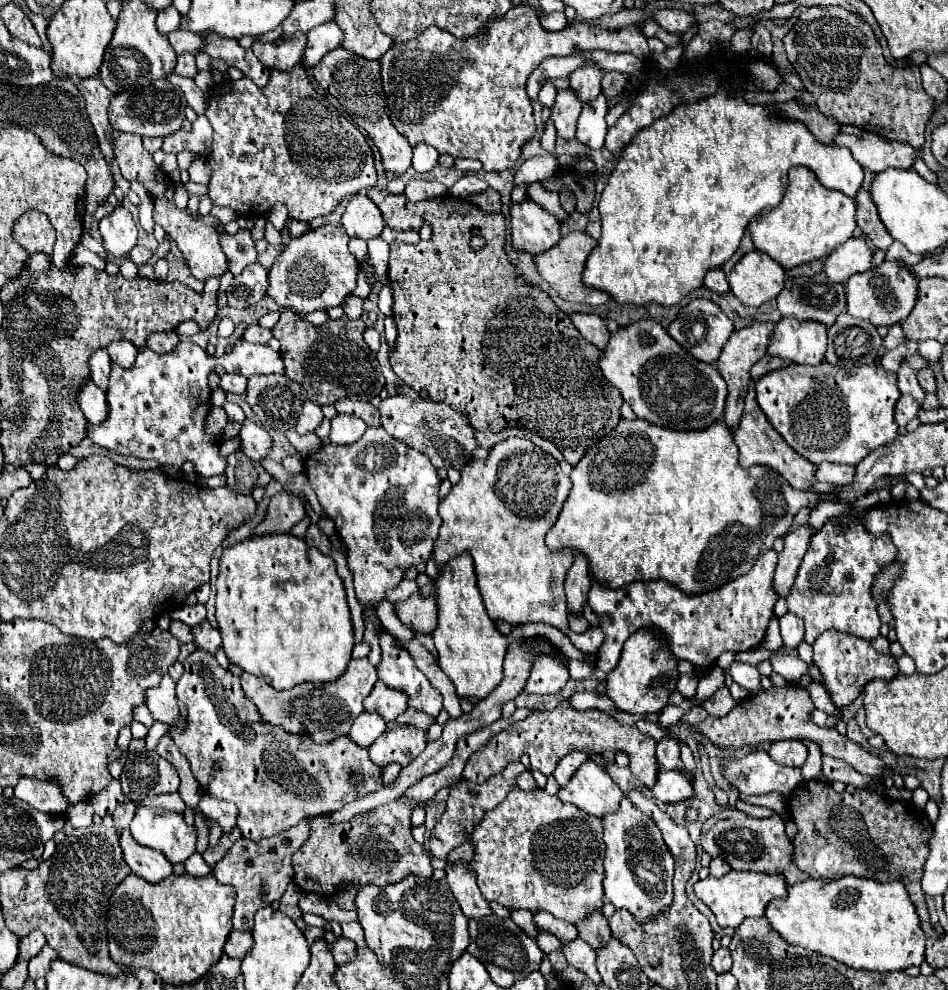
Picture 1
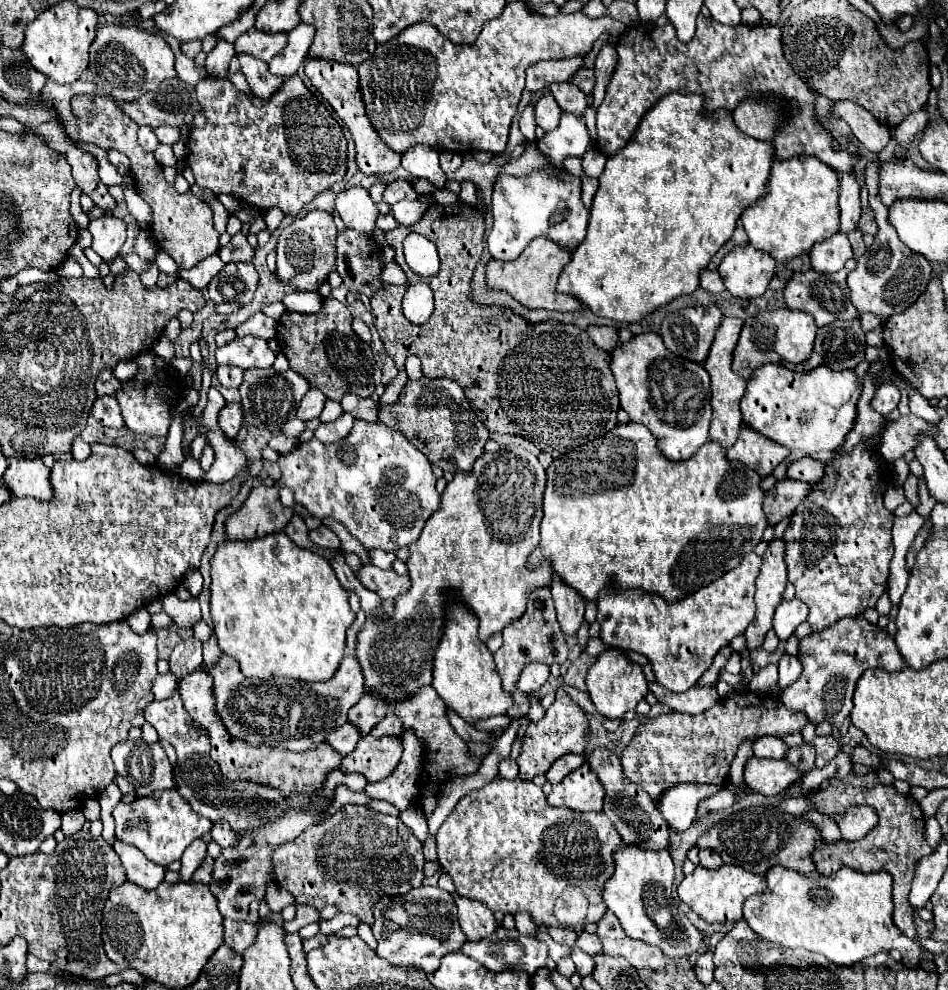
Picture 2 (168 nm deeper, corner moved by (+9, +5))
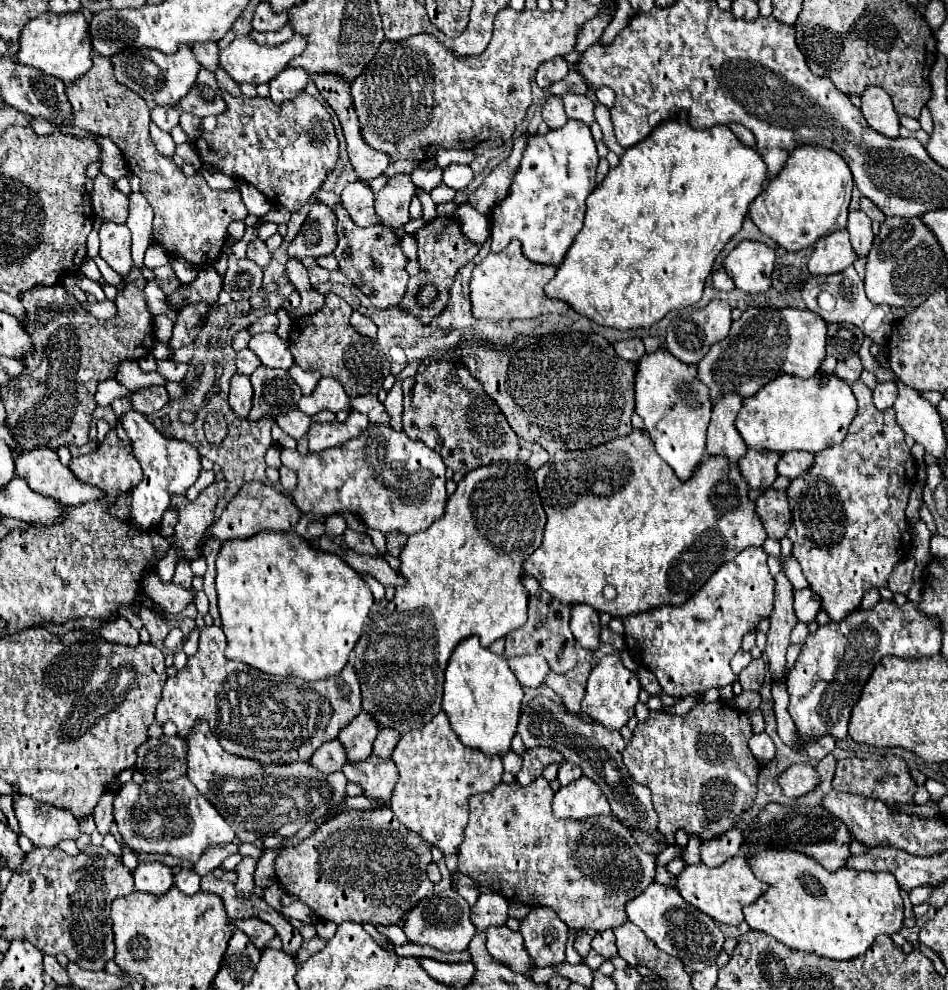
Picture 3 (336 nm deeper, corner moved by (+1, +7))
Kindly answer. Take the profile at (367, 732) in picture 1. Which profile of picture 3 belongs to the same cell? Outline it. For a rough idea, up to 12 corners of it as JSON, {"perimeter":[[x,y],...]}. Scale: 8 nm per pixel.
{"perimeter":[[338,740],[322,744],[308,764],[324,774],[346,764]]}

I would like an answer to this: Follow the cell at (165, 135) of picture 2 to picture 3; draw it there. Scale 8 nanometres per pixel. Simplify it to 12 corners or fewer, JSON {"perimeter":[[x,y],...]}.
{"perimeter":[[166,106],[152,108],[152,122],[164,132],[178,126],[180,112]]}

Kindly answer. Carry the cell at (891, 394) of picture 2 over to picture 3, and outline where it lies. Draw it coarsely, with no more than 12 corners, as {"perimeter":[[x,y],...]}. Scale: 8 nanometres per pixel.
{"perimeter":[[894,382],[876,384],[874,406],[892,408],[898,390]]}

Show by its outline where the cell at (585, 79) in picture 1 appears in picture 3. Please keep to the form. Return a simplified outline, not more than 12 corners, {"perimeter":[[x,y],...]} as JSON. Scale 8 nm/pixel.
{"perimeter":[[576,94],[562,96],[566,116],[594,122],[594,102]]}

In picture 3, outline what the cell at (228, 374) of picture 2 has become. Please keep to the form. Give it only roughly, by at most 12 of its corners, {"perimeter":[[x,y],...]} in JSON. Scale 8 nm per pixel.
{"perimeter":[[240,350],[238,372],[252,374],[260,360],[252,350]]}

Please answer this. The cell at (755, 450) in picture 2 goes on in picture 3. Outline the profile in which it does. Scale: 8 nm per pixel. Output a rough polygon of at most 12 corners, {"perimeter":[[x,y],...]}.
{"perimeter":[[750,452],[738,462],[750,490],[776,480],[774,452]]}

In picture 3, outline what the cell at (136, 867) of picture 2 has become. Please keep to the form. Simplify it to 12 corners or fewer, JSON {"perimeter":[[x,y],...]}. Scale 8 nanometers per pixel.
{"perimeter":[[160,862],[138,864],[136,890],[162,896],[174,886]]}

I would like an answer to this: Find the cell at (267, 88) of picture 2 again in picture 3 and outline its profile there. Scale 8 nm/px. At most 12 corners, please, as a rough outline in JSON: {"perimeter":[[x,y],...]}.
{"perimeter":[[284,68],[270,82],[274,104],[294,100],[308,84],[302,68]]}

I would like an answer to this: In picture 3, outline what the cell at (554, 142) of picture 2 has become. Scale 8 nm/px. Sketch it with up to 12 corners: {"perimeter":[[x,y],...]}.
{"perimeter":[[580,120],[528,136],[492,252],[558,266],[596,188]]}

